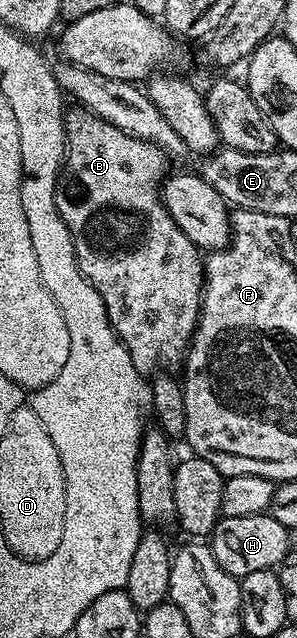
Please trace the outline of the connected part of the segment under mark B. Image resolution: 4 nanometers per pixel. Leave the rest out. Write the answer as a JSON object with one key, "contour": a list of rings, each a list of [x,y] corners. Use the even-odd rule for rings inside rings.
{"contour":[[[68,109],[65,114],[67,156],[63,159],[55,199],[75,242],[79,271],[97,288],[111,327],[125,344],[129,356],[133,356],[133,364],[140,374],[151,376],[171,368],[167,366],[178,367],[186,359],[187,347],[199,327],[205,258],[163,204],[161,183],[169,174],[169,155],[160,146],[127,135],[91,110],[76,109]]]}

